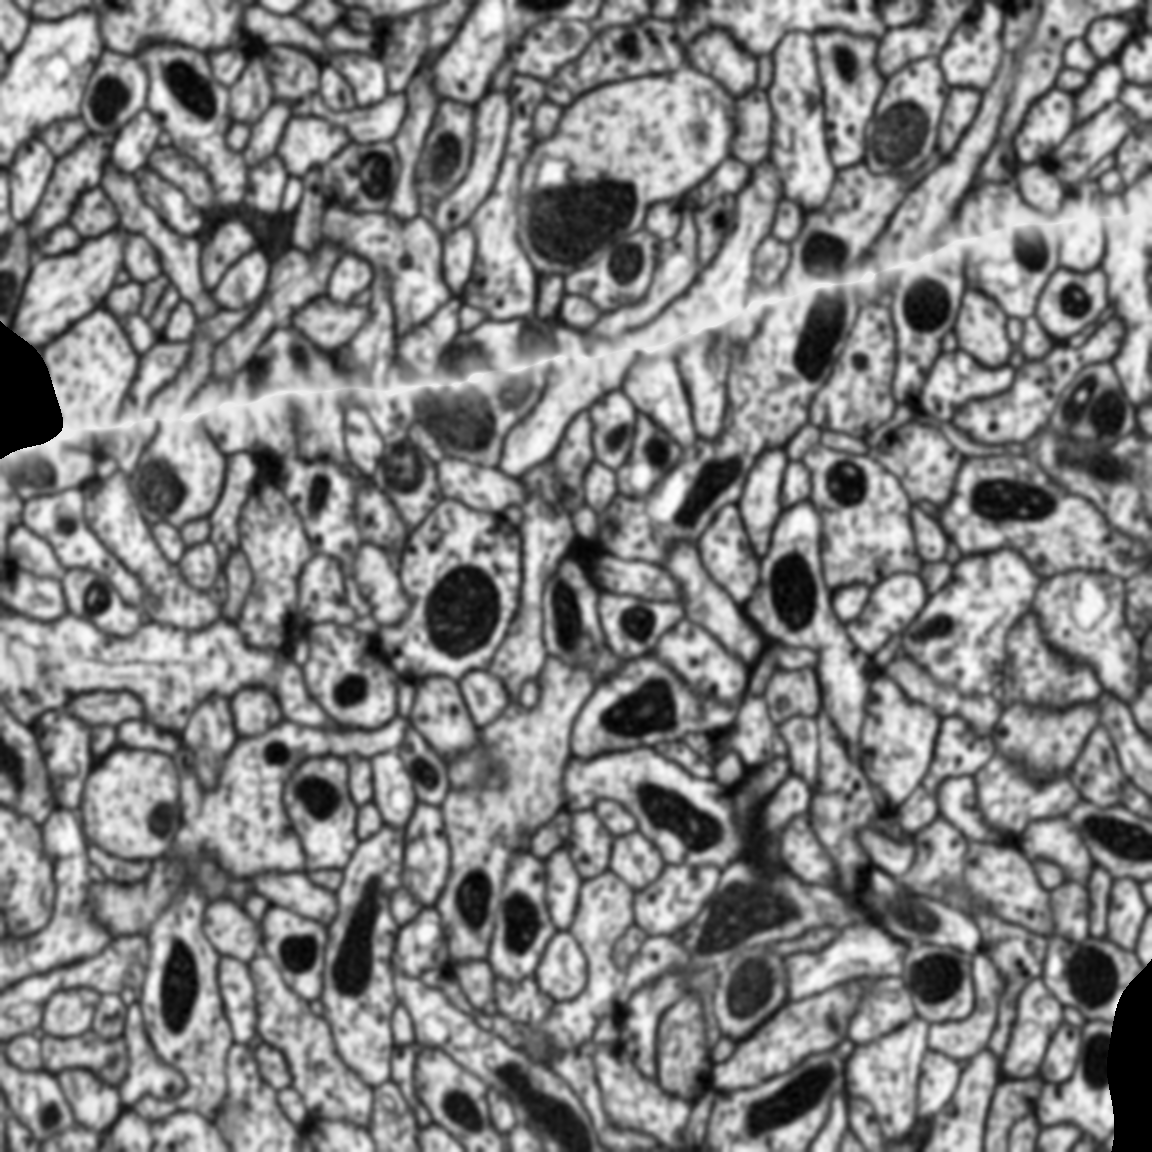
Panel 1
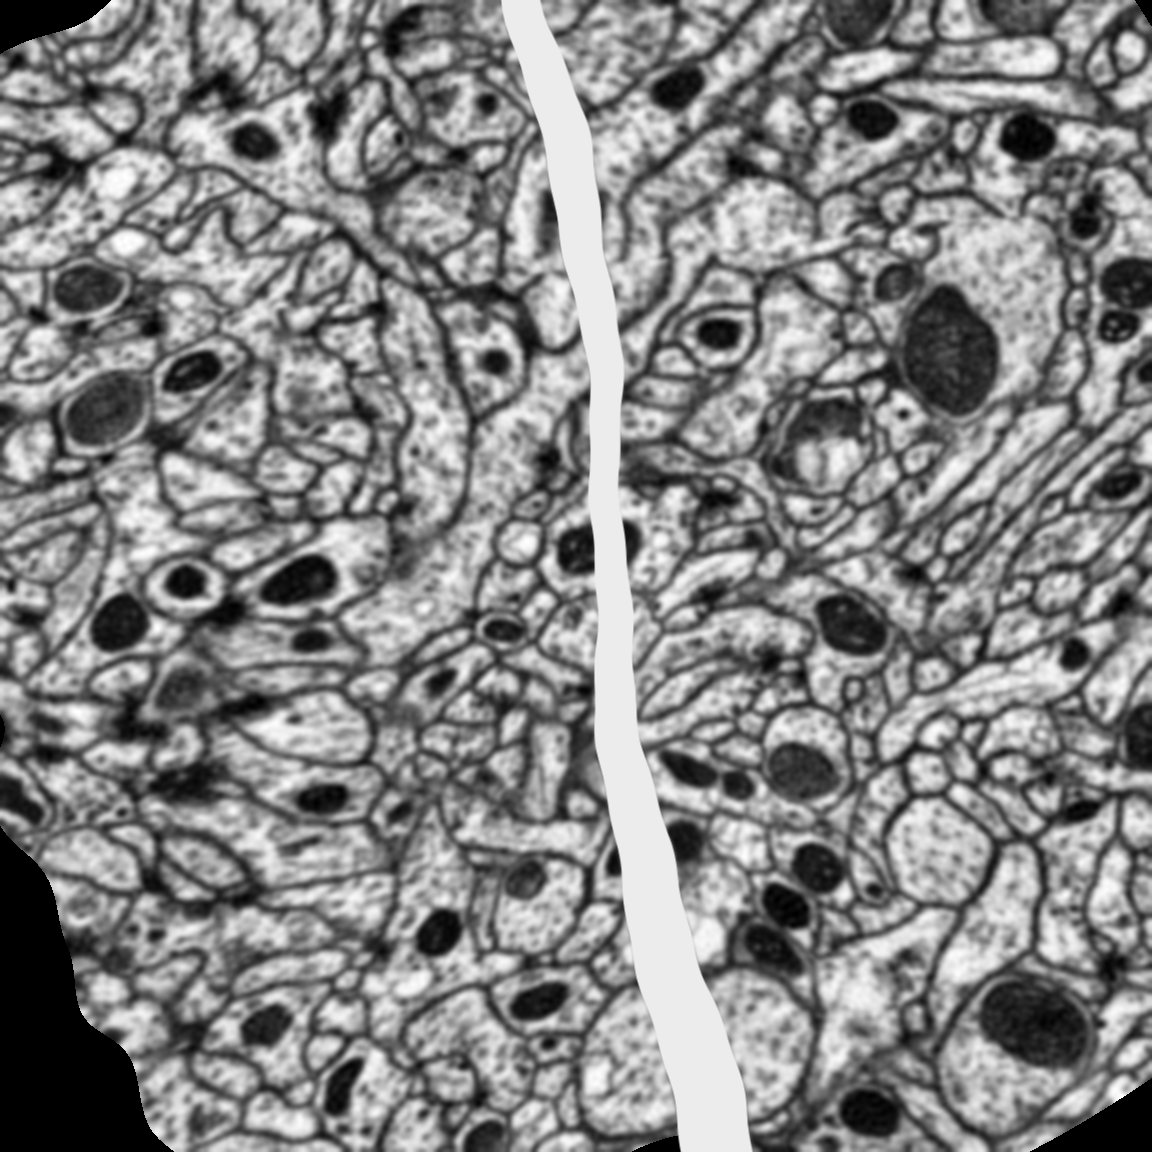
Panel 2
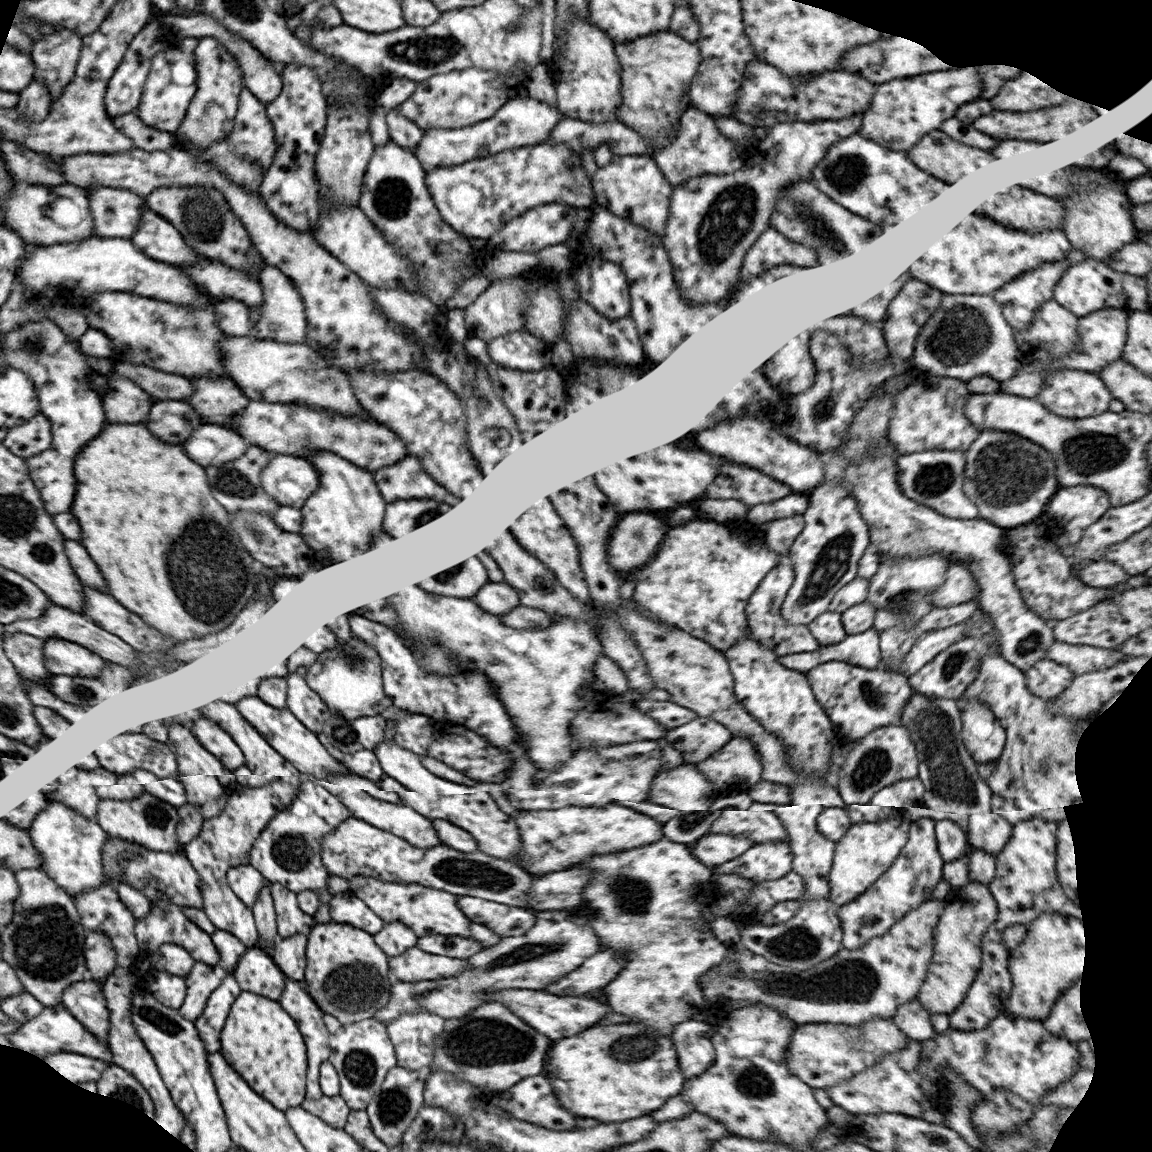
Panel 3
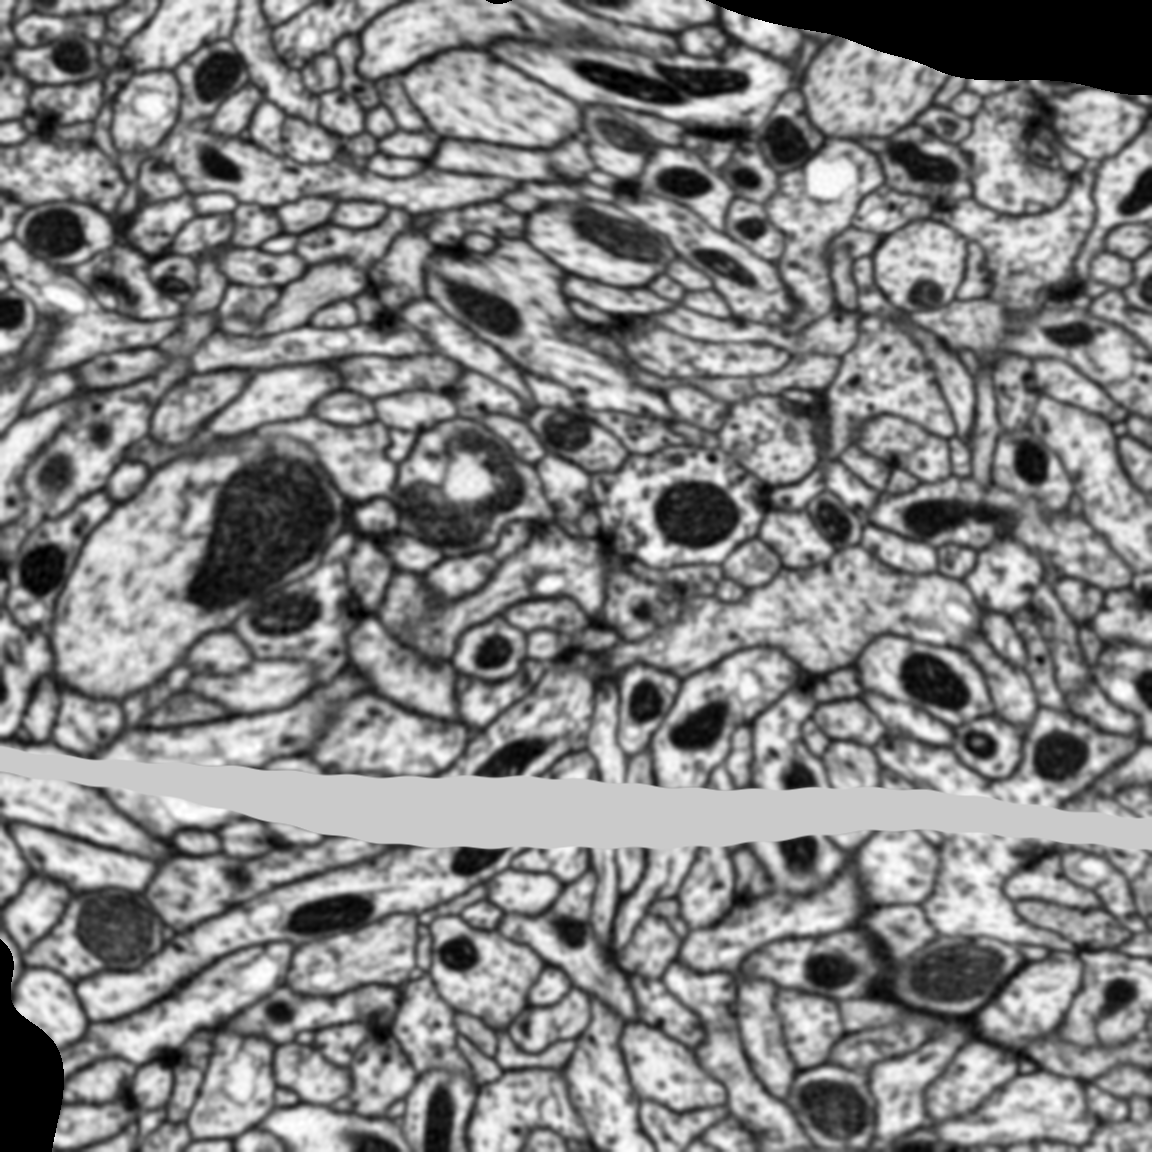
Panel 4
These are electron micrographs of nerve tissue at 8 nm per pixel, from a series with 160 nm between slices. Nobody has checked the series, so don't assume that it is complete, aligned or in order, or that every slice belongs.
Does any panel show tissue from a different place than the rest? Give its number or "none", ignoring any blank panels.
none

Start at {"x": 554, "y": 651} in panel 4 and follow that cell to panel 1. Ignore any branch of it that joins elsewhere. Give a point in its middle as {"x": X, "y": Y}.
{"x": 600, "y": 484}

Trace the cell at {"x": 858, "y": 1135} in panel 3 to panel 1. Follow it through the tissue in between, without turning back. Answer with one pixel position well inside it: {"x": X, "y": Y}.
{"x": 108, "y": 1060}

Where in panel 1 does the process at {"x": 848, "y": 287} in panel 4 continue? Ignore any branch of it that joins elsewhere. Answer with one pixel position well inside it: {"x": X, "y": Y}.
{"x": 95, "y": 708}

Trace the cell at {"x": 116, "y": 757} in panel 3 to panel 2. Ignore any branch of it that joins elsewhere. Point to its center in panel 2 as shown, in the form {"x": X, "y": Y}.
{"x": 1075, "y": 538}

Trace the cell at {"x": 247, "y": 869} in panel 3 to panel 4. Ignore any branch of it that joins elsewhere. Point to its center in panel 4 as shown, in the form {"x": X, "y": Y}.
{"x": 356, "y": 215}

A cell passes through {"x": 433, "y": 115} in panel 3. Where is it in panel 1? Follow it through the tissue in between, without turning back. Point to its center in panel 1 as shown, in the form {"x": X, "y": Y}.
{"x": 981, "y": 330}

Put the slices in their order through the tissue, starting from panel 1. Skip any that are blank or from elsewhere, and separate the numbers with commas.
1, 4, 2, 3

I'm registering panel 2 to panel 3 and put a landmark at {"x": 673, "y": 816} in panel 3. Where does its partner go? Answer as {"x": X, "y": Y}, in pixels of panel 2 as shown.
{"x": 525, "y": 626}

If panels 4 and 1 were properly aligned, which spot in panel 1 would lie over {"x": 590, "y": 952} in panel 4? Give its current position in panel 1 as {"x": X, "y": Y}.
{"x": 808, "y": 628}

